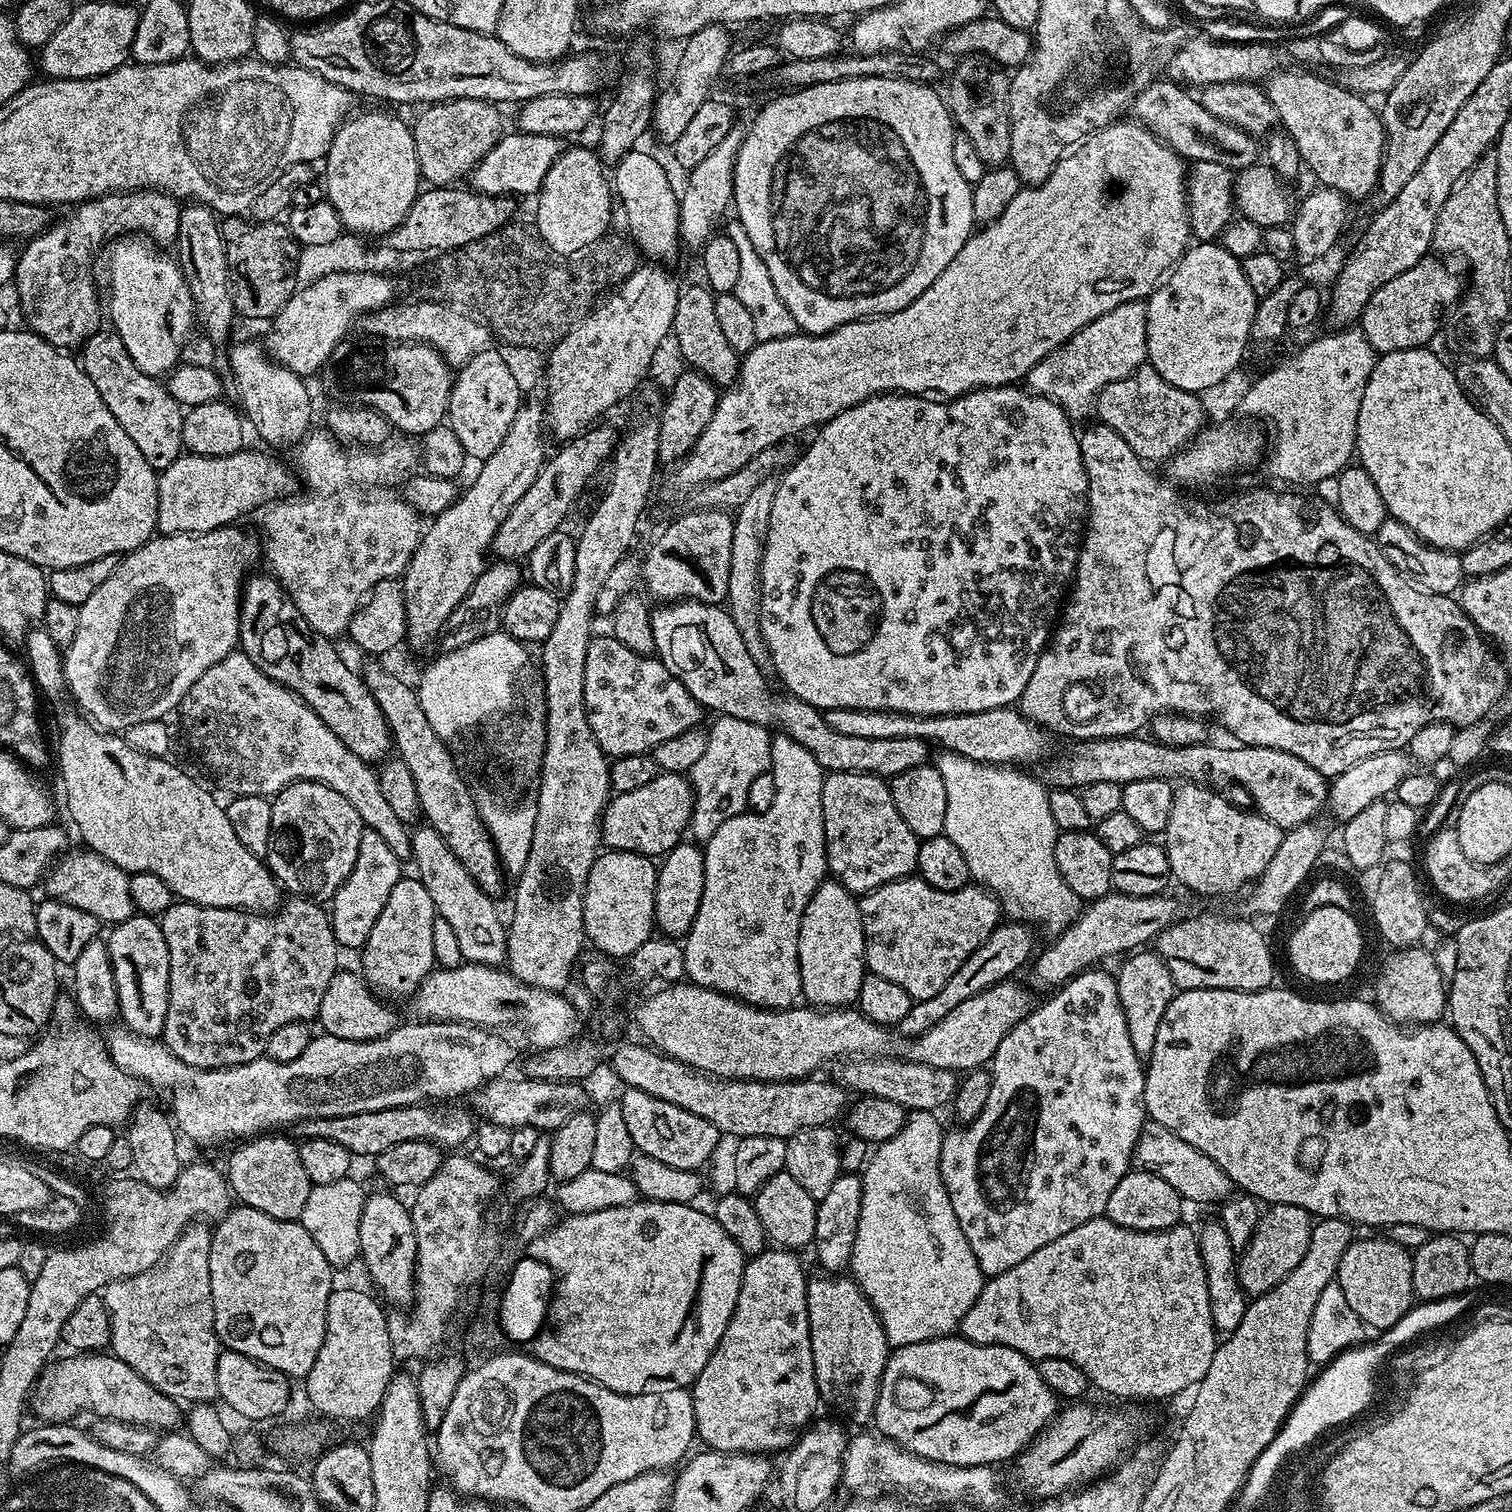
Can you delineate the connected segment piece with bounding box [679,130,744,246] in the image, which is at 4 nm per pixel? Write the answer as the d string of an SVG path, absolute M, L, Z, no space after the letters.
M734 130L730 134L726 134L726 138L722 138L719 146L714 146L714 151L710 153L702 162L698 162L698 166L694 166L688 173L688 189L683 190L679 197L680 202L680 239L685 245L697 244L703 246L708 243L709 236L713 235L716 223L720 220L720 215L724 211L729 211L730 205L733 203L732 187L734 186L734 166L736 165L736 155L744 141L744 132Z

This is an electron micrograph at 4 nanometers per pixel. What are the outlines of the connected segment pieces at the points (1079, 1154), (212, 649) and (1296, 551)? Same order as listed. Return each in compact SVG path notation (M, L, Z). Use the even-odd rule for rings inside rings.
M1085 970L1079 976L1073 976L1063 987L1053 991L1049 995L1052 997L1045 1004L1037 1003L1034 1010L1024 1017L1022 1021L1024 1036L1011 1035L1002 1041L994 1057L996 1068L993 1067L991 1069L992 1085L990 1086L990 1098L986 1098L986 1106L982 1106L982 1114L978 1114L978 1118L974 1118L969 1124L956 1126L953 1132L949 1131L945 1135L942 1142L942 1154L940 1155L942 1182L946 1186L946 1194L950 1194L950 1206L954 1206L954 1214L958 1214L958 1226L962 1226L962 1234L966 1234L966 1242L970 1242L970 1250L974 1250L974 1258L978 1258L978 1266L983 1270L985 1277L997 1276L1014 1266L1018 1266L1018 1262L1026 1262L1026 1258L1030 1258L1030 1254L1034 1254L1034 1250L1042 1250L1042 1246L1046 1246L1046 1242L1054 1242L1054 1238L1062 1238L1062 1234L1070 1234L1070 1230L1074 1230L1074 1226L1082 1226L1082 1222L1101 1219L1106 1213L1106 1202L1110 1202L1110 1194L1114 1194L1114 1189L1118 1187L1118 1182L1122 1182L1124 1175L1133 1167L1136 1143L1146 1123L1146 1113L1144 1111L1144 1074L1146 1068L1142 1063L1141 1056L1130 1043L1130 1030L1126 1030L1126 1014L1122 1014L1122 1002L1118 998L1118 986L1116 985L1115 975L1111 971L1109 973L1096 971L1100 970Z
M229 526L227 528L215 528L209 532L187 532L186 534L174 534L173 536L153 535L140 548L127 553L121 559L120 565L86 598L86 602L80 605L80 617L78 618L78 634L74 634L74 642L63 649L64 658L64 683L67 691L72 692L76 699L75 707L93 724L99 726L103 731L123 734L127 728L134 726L136 722L150 722L151 720L164 720L167 712L175 713L180 707L182 698L222 658L237 651L240 642L240 613L242 611L242 589L246 584L246 577L253 571L256 559L262 556L262 544L248 532L243 532L240 526Z
M1093 422L1085 432L1079 433L1080 453L1084 469L1088 475L1088 519L1080 545L1080 557L1076 560L1076 574L1070 585L1070 591L1066 596L1066 603L1062 608L1062 615L1058 620L1058 627L1054 632L1054 639L1038 658L1038 666L1034 666L1034 674L1030 674L1030 682L1026 682L1026 690L1020 696L1018 701L1019 711L1023 712L1027 720L1034 721L1041 728L1049 733L1057 732L1060 736L1069 736L1072 742L1083 742L1085 740L1105 740L1111 736L1134 736L1141 730L1147 729L1151 721L1165 712L1179 712L1185 716L1195 716L1197 718L1209 718L1208 716L1217 716L1220 724L1233 736L1233 741L1249 748L1273 748L1282 750L1286 754L1294 754L1294 758L1302 758L1306 766L1314 766L1326 778L1335 778L1342 774L1354 762L1362 762L1362 758L1370 758L1370 754L1378 754L1386 750L1395 748L1403 749L1422 726L1433 724L1434 722L1444 722L1453 726L1463 726L1478 722L1482 717L1489 715L1495 709L1496 703L1504 697L1506 689L1509 687L1508 680L1510 674L1504 668L1501 657L1494 651L1493 645L1474 626L1474 622L1464 613L1464 609L1452 596L1439 596L1422 591L1421 588L1415 588L1386 558L1382 558L1382 550L1378 550L1375 539L1371 535L1359 532L1350 527L1345 520L1340 517L1339 511L1333 505L1328 503L1317 503L1315 499L1307 500L1304 496L1299 496L1299 491L1288 490L1292 492L1271 492L1268 488L1252 488L1249 492L1240 492L1233 500L1216 500L1213 504L1207 504L1204 500L1199 500L1196 496L1191 496L1188 490L1177 486L1173 481L1165 478L1163 475L1155 476L1151 472L1149 465L1140 459L1130 446L1126 446L1126 438L1118 434L1118 430L1110 430L1110 426L1099 422Z

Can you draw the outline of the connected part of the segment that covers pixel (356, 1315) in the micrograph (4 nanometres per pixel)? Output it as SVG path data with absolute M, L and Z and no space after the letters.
M340 1287L332 1291L326 1306L326 1334L322 1338L322 1350L318 1350L318 1358L314 1358L314 1366L310 1366L310 1374L303 1381L309 1402L332 1420L375 1417L380 1411L386 1386L390 1386L394 1375L386 1308L369 1292Z

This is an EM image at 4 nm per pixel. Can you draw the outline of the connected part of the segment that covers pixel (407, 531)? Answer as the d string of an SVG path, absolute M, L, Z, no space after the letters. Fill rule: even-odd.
M327 430L309 431L308 435L295 445L294 452L296 452L296 464L294 463L295 471L298 473L299 479L304 480L308 489L301 491L299 494L286 499L277 500L274 504L269 504L259 513L260 528L264 531L262 535L262 544L266 555L268 556L268 564L270 567L271 575L275 576L281 586L286 590L286 594L294 602L294 606L298 606L298 610L302 614L302 618L306 618L306 622L312 628L313 632L318 636L327 636L329 638L337 638L336 636L343 637L348 630L348 623L352 615L364 603L366 597L375 588L378 582L383 580L395 580L403 577L404 571L408 569L410 558L414 554L414 550L420 544L422 535L422 521L421 513L415 510L403 510L400 512L400 504L402 508L402 496L399 491L396 492L392 488L387 488L386 484L399 485L413 471L412 460L414 464L414 448L408 444L400 445L395 442L389 442L383 446L377 447L375 450L361 448L359 446L342 446L340 441Z

